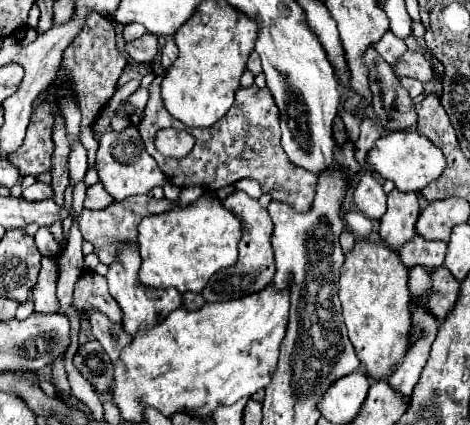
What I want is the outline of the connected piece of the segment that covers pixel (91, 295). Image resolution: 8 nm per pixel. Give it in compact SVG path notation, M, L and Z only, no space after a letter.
M83 272L81 278L77 280L73 306L79 308L81 312L95 308L95 310L103 312L113 322L123 320L123 312L121 312L119 304L113 300L113 296L107 290L105 276L99 276L95 272Z

